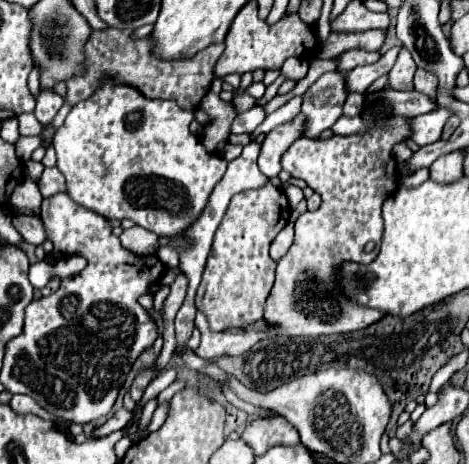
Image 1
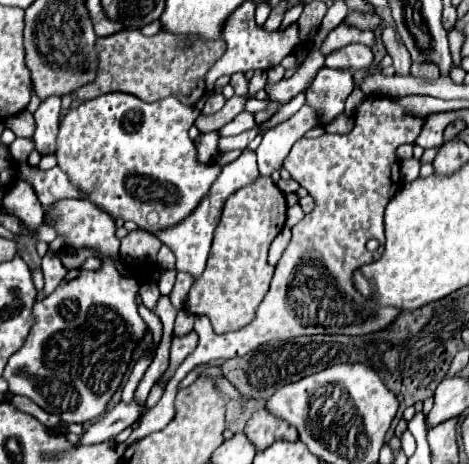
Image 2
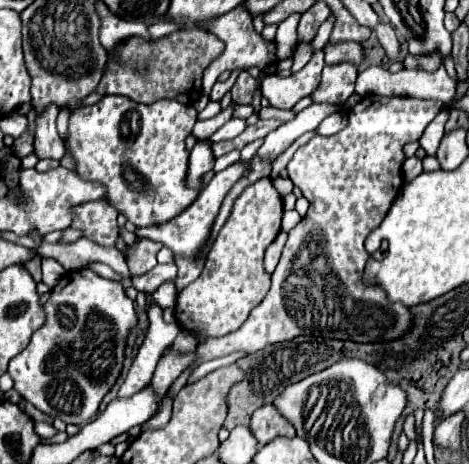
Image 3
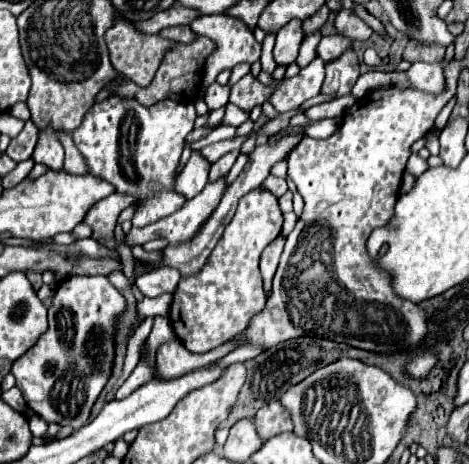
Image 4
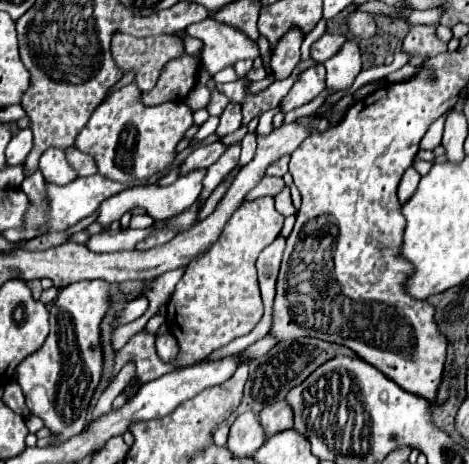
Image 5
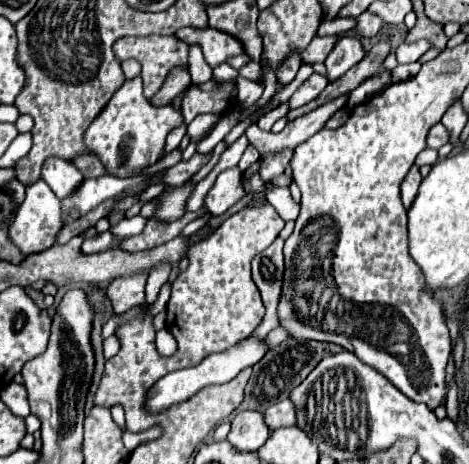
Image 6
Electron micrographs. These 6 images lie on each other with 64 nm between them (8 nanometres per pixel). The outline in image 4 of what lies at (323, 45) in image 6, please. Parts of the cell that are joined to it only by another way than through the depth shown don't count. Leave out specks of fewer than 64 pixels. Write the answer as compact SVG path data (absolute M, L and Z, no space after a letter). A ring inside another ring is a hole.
M338 34L322 36L320 44L316 46L316 56L320 56L324 62L330 62L330 60L336 60L350 46L352 46L352 42L346 36L338 36Z

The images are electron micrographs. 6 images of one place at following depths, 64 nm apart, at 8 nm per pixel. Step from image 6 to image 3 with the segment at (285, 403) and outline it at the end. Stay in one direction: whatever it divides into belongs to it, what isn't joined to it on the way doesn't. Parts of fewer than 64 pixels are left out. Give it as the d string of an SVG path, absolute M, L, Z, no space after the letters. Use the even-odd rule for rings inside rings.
M264 404L262 408L258 408L250 420L250 430L252 434L258 438L258 444L264 446L270 440L278 438L278 436L288 436L292 438L296 432L292 428L292 424L280 416L280 412L276 410L274 404Z

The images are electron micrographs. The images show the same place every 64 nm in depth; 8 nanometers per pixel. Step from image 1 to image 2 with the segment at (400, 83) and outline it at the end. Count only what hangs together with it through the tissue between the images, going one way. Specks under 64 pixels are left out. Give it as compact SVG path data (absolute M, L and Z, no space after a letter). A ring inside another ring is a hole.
M392 27L384 28L382 35L382 40L384 40L384 46L388 50L388 54L392 56L394 60L394 68L396 68L396 74L410 74L410 54L408 50L404 48L404 44L398 41L397 34Z

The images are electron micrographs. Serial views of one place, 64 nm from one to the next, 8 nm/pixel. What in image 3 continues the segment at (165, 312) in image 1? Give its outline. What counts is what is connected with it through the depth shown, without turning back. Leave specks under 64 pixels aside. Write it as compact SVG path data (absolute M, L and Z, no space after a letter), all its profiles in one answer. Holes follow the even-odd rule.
M174 254L174 262L178 266L178 278L175 281L176 290L182 290L188 286L192 280L196 280L202 272L202 266L206 260L200 260L200 264L192 264L192 260L180 260L180 256Z

